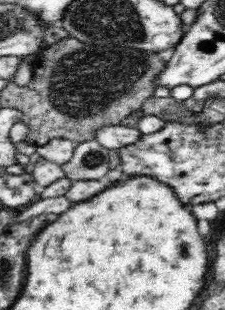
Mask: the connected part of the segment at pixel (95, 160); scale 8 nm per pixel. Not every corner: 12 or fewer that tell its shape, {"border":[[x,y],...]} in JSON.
{"border":[[95,139],[76,144],[61,168],[72,181],[105,179],[109,151]]}

